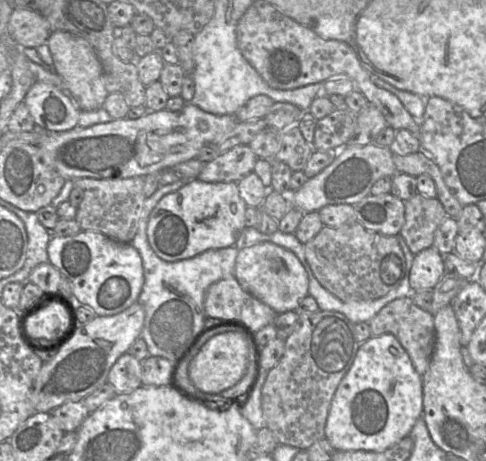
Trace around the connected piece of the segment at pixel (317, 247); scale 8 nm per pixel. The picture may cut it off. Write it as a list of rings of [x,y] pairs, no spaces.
[[[357,220],[338,227],[323,226],[320,232],[304,244],[306,260],[319,283],[344,302],[371,301],[395,290],[404,277],[405,256],[396,236],[383,235],[365,229]]]

